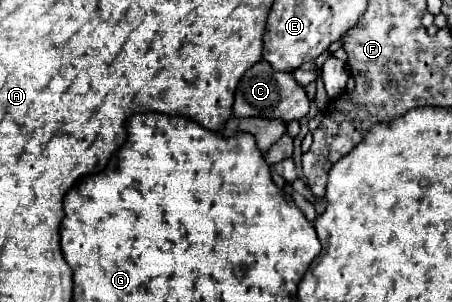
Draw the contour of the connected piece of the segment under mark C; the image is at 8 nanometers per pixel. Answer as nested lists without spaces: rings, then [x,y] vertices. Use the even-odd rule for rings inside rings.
[[[258,61],[250,67],[238,83],[236,101],[234,101],[234,117],[264,117],[264,119],[280,119],[284,123],[300,121],[310,109],[310,99],[306,97],[304,87],[300,87],[290,73],[274,71],[266,61]]]

